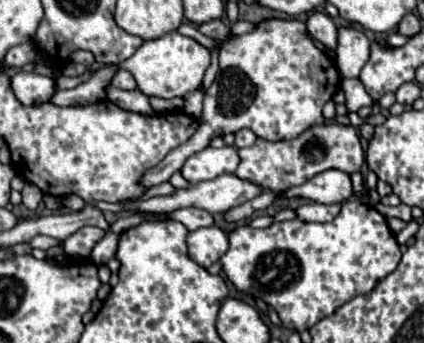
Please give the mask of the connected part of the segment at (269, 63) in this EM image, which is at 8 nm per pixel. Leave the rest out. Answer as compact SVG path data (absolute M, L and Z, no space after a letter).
M279 18L261 20L257 22L255 30L243 36L233 36L227 42L223 42L223 46L219 48L217 78L211 84L211 88L205 92L203 120L199 124L199 130L195 132L195 136L191 136L187 144L175 148L155 168L151 168L151 172L145 172L139 184L143 184L145 188L151 188L161 182L167 182L171 174L183 166L185 158L209 146L209 140L213 136L223 136L229 132L237 132L241 128L253 130L263 140L293 140L295 136L303 134L307 128L325 124L321 110L325 102L329 102L337 94L339 88L341 88L341 76L339 76L339 70L335 68L335 62L315 48L301 20L279 20Z

